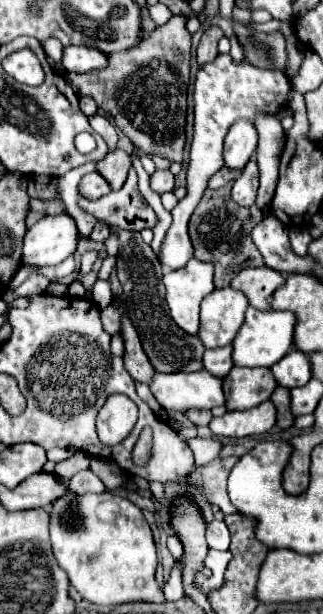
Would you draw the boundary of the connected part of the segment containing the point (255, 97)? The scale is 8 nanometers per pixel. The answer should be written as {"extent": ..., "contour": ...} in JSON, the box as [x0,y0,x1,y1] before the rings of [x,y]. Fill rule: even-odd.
{"extent":[159,54,291,270],"contour":[[[219,54],[213,62],[199,68],[195,76],[195,92],[193,92],[195,122],[193,122],[193,142],[191,142],[189,164],[187,164],[187,194],[171,210],[173,224],[167,230],[159,250],[159,262],[165,268],[179,270],[193,258],[193,246],[187,234],[187,222],[195,206],[199,204],[209,178],[223,166],[223,138],[231,128],[231,124],[235,124],[241,118],[255,122],[257,116],[261,114],[277,116],[281,110],[287,110],[289,92],[291,92],[291,82],[285,72],[259,68],[247,60],[237,64],[229,54]]]}

